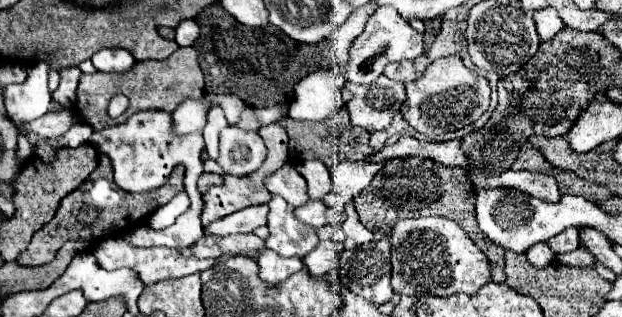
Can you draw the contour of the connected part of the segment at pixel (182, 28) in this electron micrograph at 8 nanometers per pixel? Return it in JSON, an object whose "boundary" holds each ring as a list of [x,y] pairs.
{"boundary":[[[180,20],[176,28],[178,46],[192,46],[196,38],[198,38],[198,24],[194,20]]]}

